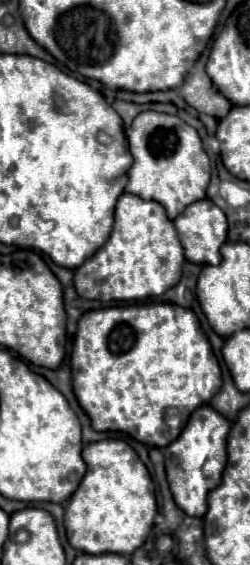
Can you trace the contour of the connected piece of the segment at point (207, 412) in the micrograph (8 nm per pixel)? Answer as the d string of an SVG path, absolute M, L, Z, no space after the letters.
M202 405L198 407L198 411L194 411L194 415L190 415L178 439L164 449L170 491L176 505L186 515L204 517L208 493L222 483L222 471L227 464L226 446L229 432L230 421L218 411L214 411L210 405Z

